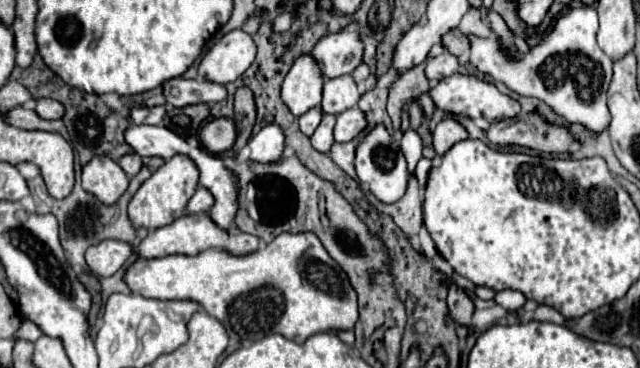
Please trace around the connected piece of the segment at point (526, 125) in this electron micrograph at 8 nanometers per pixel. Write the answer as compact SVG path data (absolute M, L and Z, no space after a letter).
M538 115L518 119L512 125L504 125L504 127L496 127L496 123L492 123L486 135L490 143L500 147L518 145L546 153L566 153L572 143L568 129L548 125Z

